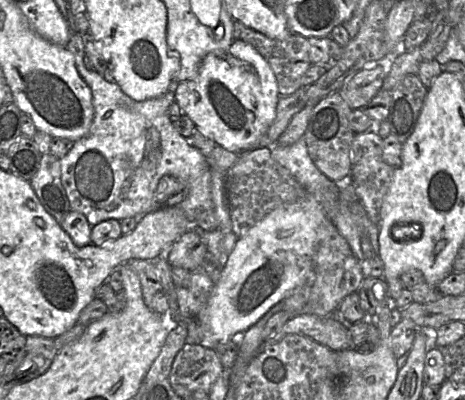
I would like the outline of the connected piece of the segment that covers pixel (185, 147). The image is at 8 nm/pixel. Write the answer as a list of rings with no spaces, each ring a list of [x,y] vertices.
[[[69,21],[72,31],[66,45],[73,54],[75,66],[92,91],[94,118],[88,134],[73,142],[69,152],[61,158],[61,183],[65,189],[72,210],[82,213],[88,222],[94,226],[102,221],[115,219],[123,220],[134,217],[140,220],[145,214],[155,211],[163,206],[155,201],[155,191],[159,180],[165,175],[178,177],[185,181],[188,193],[183,200],[209,197],[211,193],[211,167],[206,155],[192,145],[174,127],[169,118],[168,109],[175,101],[174,90],[170,89],[161,96],[135,101],[126,95],[117,83],[104,79],[97,71],[86,68],[85,40],[88,34],[81,34],[74,30],[73,22]]]

